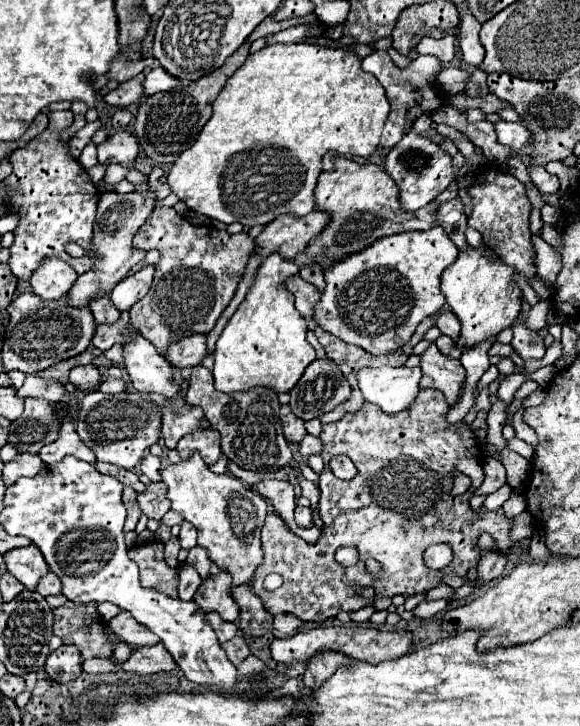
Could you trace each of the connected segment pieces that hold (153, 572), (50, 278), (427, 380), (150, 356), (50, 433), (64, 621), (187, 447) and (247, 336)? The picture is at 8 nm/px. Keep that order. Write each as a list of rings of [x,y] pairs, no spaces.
[[[154,540],[144,546],[128,550],[128,556],[140,568],[140,582],[146,588],[156,588],[158,592],[174,598],[178,596],[178,574],[164,562],[164,544]]]
[[[44,260],[42,268],[34,272],[30,278],[32,292],[42,300],[58,300],[62,298],[74,284],[76,272],[62,260]]]
[[[432,342],[420,354],[420,368],[422,368],[420,388],[438,388],[444,392],[446,400],[454,404],[458,398],[458,390],[462,388],[462,382],[466,378],[466,370],[460,364],[460,360],[444,356]]]
[[[128,322],[130,342],[124,344],[124,366],[138,392],[158,392],[166,398],[178,392],[170,380],[170,364],[156,352],[154,344],[146,340],[140,330]]]
[[[26,398],[24,412],[10,424],[8,444],[18,452],[36,454],[44,444],[50,444],[58,436],[56,404],[40,398]]]
[[[66,602],[60,608],[54,608],[54,634],[64,640],[64,644],[74,644],[78,646],[82,658],[90,656],[112,656],[112,640],[104,636],[104,626],[100,614],[96,612],[96,606],[92,604],[74,604]]]
[[[214,428],[198,430],[198,432],[192,432],[192,434],[182,436],[176,448],[178,448],[180,458],[188,458],[194,450],[198,450],[202,454],[202,460],[208,466],[212,466],[222,456],[222,450],[220,450],[220,434]]]
[[[272,252],[258,266],[244,302],[216,342],[216,362],[212,368],[216,390],[230,394],[262,384],[276,392],[288,392],[304,374],[306,366],[316,360],[316,352],[306,340],[306,320],[294,310],[294,294],[285,288],[286,276],[294,274],[298,274],[298,266],[292,260],[284,260],[278,252]]]

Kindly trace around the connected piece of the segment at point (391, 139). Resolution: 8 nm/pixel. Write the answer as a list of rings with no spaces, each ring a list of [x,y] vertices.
[[[376,50],[376,52],[372,52],[370,56],[366,56],[362,60],[362,68],[364,68],[364,72],[370,72],[370,74],[374,74],[380,80],[380,84],[384,86],[386,96],[388,96],[388,100],[392,104],[388,120],[386,120],[386,124],[382,128],[380,146],[392,148],[394,144],[398,144],[402,140],[406,126],[410,126],[418,116],[430,114],[430,112],[434,112],[436,108],[442,106],[442,90],[440,90],[440,86],[436,82],[436,76],[444,68],[442,68],[442,60],[436,58],[436,56],[420,54],[406,68],[398,68],[392,62],[392,58],[388,56],[386,50]]]

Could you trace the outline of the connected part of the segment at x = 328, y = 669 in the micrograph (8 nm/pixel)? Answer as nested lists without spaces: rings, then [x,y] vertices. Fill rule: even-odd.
[[[320,652],[312,660],[308,660],[308,668],[304,672],[304,686],[310,690],[320,688],[340,666],[350,666],[350,658],[338,652]]]

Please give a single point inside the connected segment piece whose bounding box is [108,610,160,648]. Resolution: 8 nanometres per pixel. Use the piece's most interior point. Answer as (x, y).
(124, 625)

